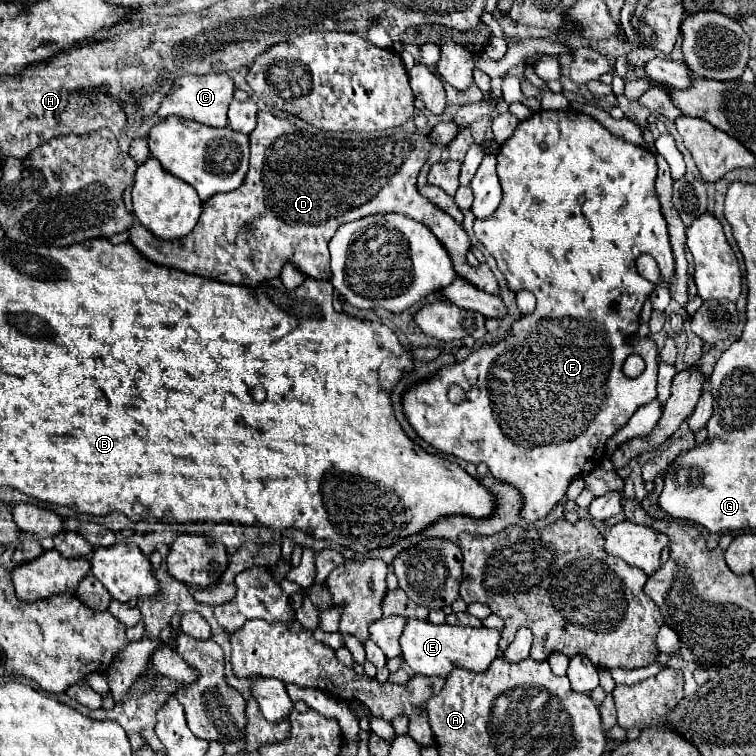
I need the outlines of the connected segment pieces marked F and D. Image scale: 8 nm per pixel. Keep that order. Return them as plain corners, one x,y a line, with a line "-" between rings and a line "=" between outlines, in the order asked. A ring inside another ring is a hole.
571,108
557,110
557,112
551,112
551,110
533,112
527,120
519,122
515,134
499,148
497,174
499,174
501,188
503,188
501,204
489,218
483,218
483,220
477,218
475,220
475,236
489,250
489,254
495,258
497,268
505,276
509,290
513,290
513,292
521,292
521,290
533,292
535,298
537,298
537,306
535,306
535,310
531,314
521,314
521,318
513,322
509,334
503,340
497,340
497,342
481,346
479,350
475,350
463,362
445,366
429,382
421,382
421,384
413,386
411,390
407,390
405,398
403,398
403,410
405,410
405,416
411,422
411,426
417,430
417,434
425,442
429,442
431,446
435,446
441,452
459,456
459,458
463,458
467,462
473,462
473,464
485,462
495,478
513,484
523,496
521,516
527,522
537,522
537,520
545,518
557,504
563,502
565,492
567,492
567,488
569,488
569,484
571,484
571,480
575,476
587,474
589,470
595,470
601,464
601,460
605,456
605,442
621,426
625,426
629,422
629,418
637,412
637,408
643,406
643,404
649,404
651,400
655,400
655,396
657,396
657,390
655,390
655,386
657,386
657,364
659,364
659,360
657,360
657,356
659,356
657,354
659,352
657,344
648,336
633,342
633,344
627,342
629,340
628,336
637,334
643,302
647,300
647,296
655,288
649,280
639,276
639,272
635,268
635,260
641,254
653,256
657,260
657,264
661,268
661,276
665,278
667,284
669,284
669,278
673,278
673,266
675,264
673,264
673,252
671,252
669,234
667,234
667,222
665,222
665,218
661,214
661,204
659,204
659,198
655,194
655,176
657,176
655,156
649,150
641,148
641,146
635,146
635,144
631,144
627,140
621,140
621,138
613,136
603,124
599,124
591,116
581,114
577,110
571,110
-
631,354
639,354
645,360
645,370
637,378
627,378
623,374
625,358
631,356
-
453,384
461,386
463,392
465,392
465,398
459,404
453,404
447,398
447,390
=
259,112
257,128
249,134
251,140
251,162
245,182
225,194
215,194
203,204
203,214
197,226
181,240
159,240
149,230
145,230
139,222
129,226
129,242
143,254
149,262
157,262
167,268
177,268
187,274
197,274
205,278
213,278
229,284
243,284
255,290
259,282
277,278
281,274
283,264
291,262
305,276
315,280
329,280
329,250
327,244
333,238
337,226
359,220
377,212
401,212
417,222
429,226
429,230
439,238
451,256
453,268
461,278
475,284
477,288
497,294
499,286
489,270
489,266
469,266
465,260
467,250
471,248
471,240
461,224
457,224
449,214
437,208
433,202
423,198
417,192
417,174
425,160
429,158
431,148
449,144
459,134
459,126
455,122
439,122
429,136
401,132
395,134
391,142
375,142
375,138
365,140
349,140
335,132
309,132
301,130
289,120
275,116
271,112

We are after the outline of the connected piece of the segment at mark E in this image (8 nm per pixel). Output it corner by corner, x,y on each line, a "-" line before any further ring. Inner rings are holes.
407,620
407,626
401,634
403,660
411,666
415,674
423,676
449,676
451,670
463,668
471,672
485,672
491,662
497,658
497,642
501,634
493,628
463,628
451,624
431,624
427,620

